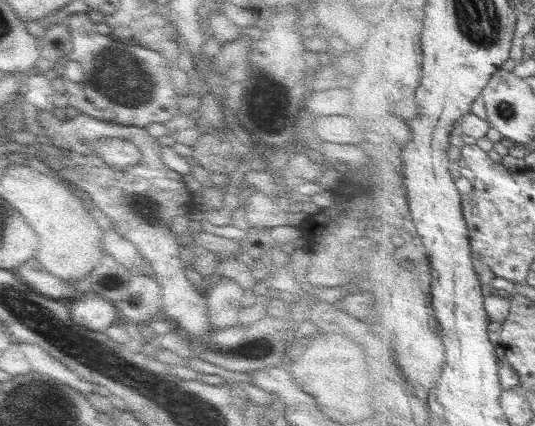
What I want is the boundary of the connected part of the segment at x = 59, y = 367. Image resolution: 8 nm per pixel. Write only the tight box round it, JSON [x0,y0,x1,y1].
[18,341,96,394]

